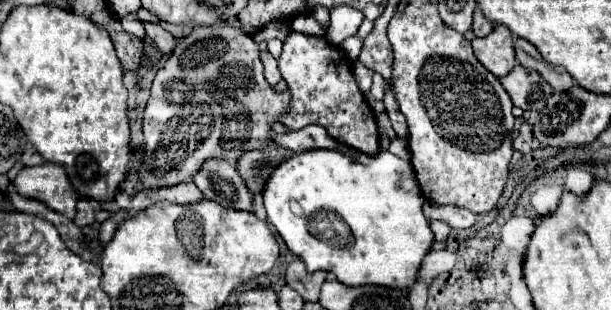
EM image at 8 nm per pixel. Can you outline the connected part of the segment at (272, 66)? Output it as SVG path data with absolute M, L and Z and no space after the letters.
M262 48L260 58L262 58L262 64L264 64L264 76L266 76L268 84L270 84L270 86L276 86L276 84L282 80L280 70L278 70L278 66L276 66L276 58L274 58L266 48Z

